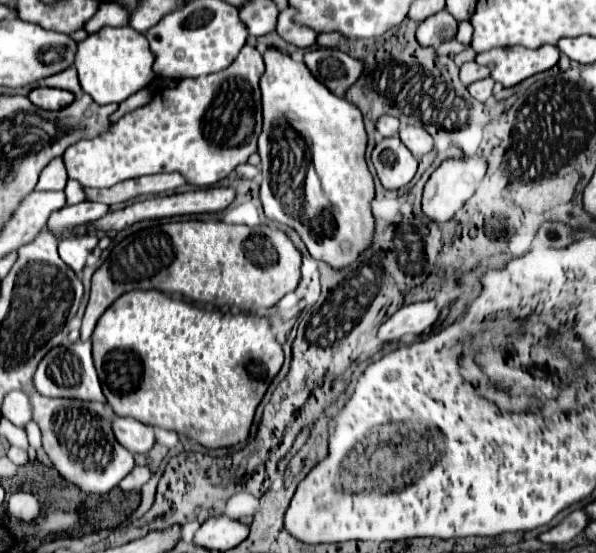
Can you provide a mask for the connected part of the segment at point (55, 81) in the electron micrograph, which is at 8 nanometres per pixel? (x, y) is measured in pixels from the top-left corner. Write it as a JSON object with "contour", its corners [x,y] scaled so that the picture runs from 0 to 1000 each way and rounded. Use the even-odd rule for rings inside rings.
{"contour":[[[117,119],[114,127],[104,127],[104,130],[91,134],[91,137],[81,137],[81,141],[74,145],[74,152],[84,156],[84,159],[114,163],[114,166],[121,166],[124,174],[134,174],[134,170],[138,170],[138,159],[134,159],[134,152],[131,152],[131,137],[128,137],[128,123],[124,123],[124,119]]]}

